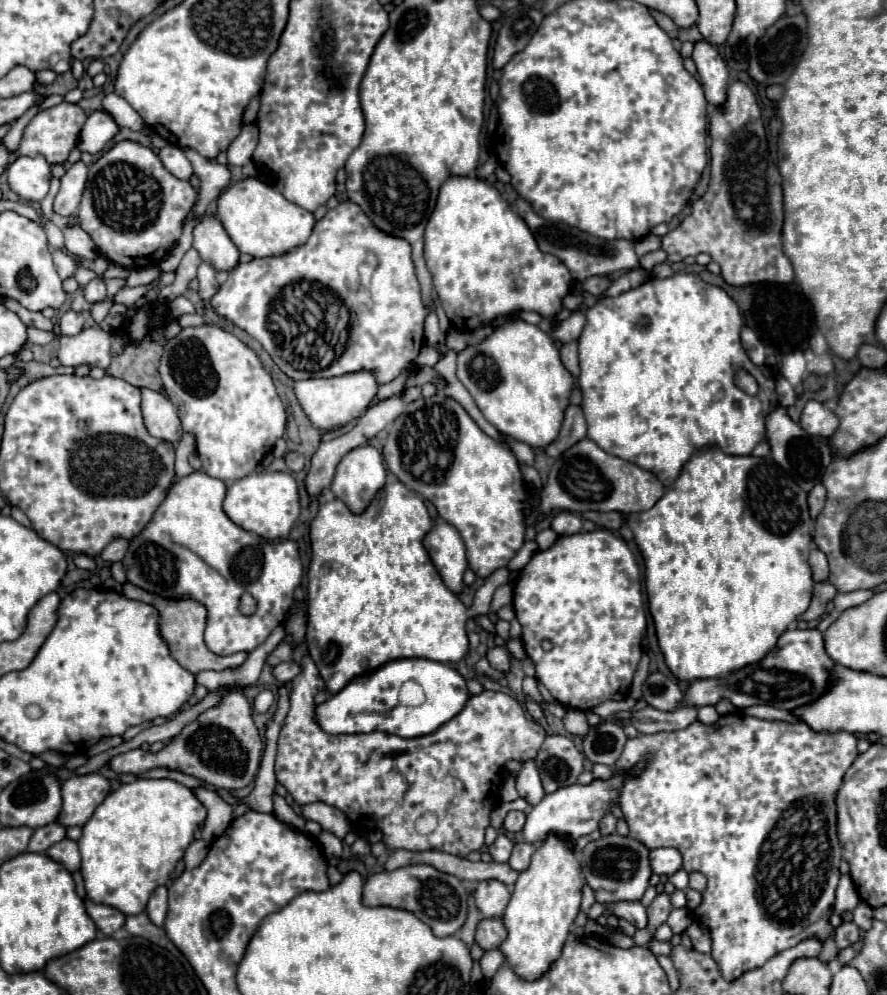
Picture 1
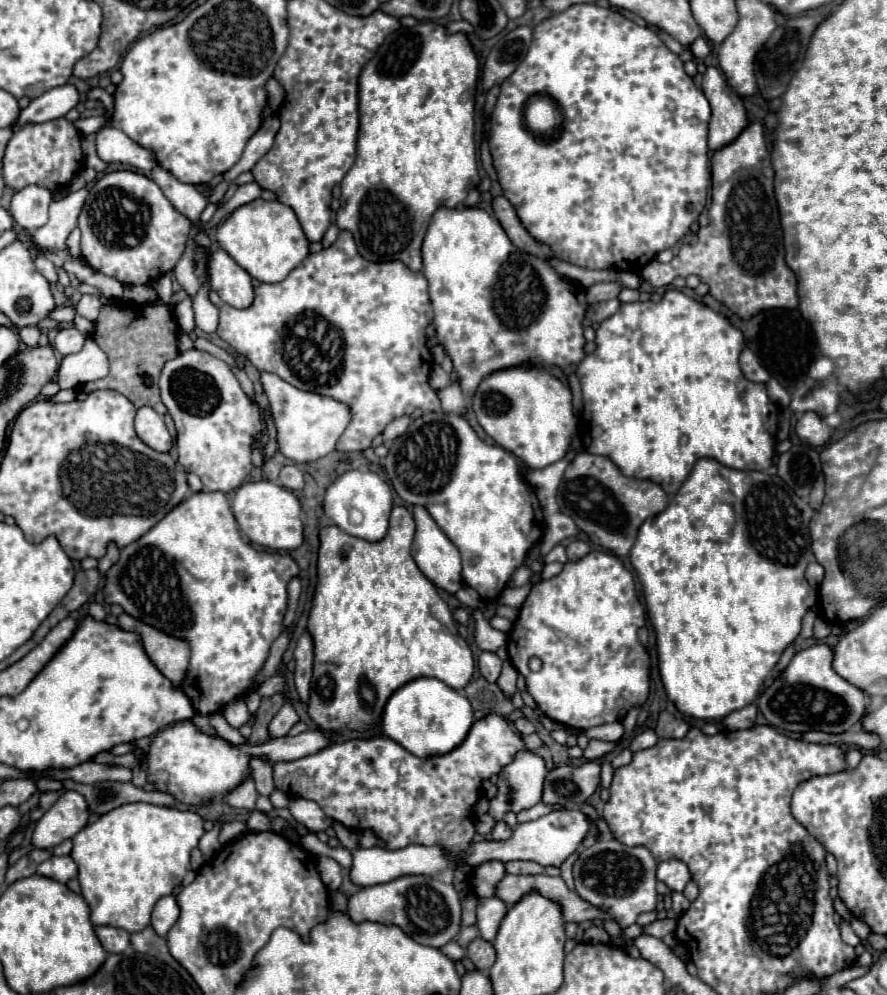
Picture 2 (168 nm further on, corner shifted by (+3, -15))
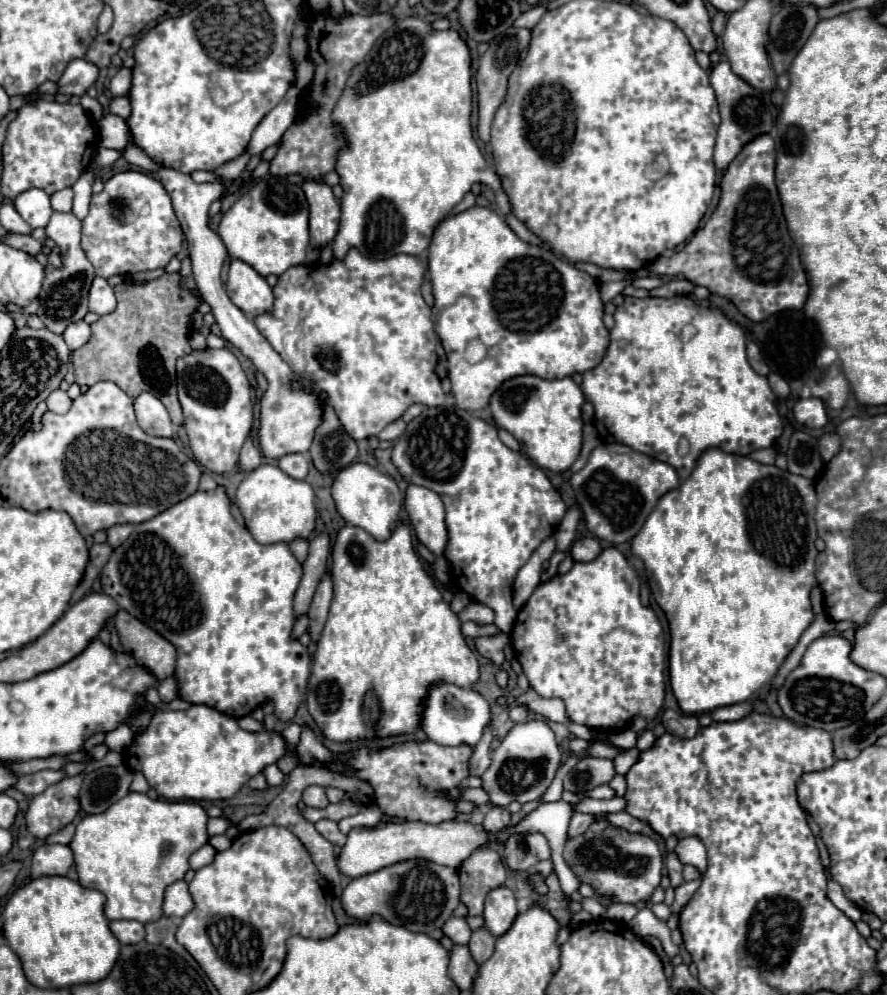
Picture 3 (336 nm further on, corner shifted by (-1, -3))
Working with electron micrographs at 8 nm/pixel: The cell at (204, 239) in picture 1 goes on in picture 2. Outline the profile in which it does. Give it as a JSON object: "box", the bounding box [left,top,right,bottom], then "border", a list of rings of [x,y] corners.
{"box":[208,249,254,309],"border":[[[222,249],[208,255],[208,283],[230,307],[246,309],[254,301],[252,277]]]}

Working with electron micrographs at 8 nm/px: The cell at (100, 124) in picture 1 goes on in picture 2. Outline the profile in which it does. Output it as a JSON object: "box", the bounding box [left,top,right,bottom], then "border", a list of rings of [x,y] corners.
{"box":[96,125,156,171],"border":[[[106,125],[96,135],[96,149],[98,157],[106,163],[126,163],[142,171],[150,171],[156,165],[154,155],[150,151],[138,147],[138,143],[134,143],[126,133],[118,131],[112,125]]]}

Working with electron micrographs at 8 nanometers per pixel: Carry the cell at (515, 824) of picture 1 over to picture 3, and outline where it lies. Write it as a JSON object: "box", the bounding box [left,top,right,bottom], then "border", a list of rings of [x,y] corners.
{"box":[482,807,510,833],"border":[[[490,807],[484,817],[484,823],[482,823],[482,827],[490,833],[498,833],[498,831],[506,829],[508,825],[510,825],[510,811],[502,809],[502,807]]]}

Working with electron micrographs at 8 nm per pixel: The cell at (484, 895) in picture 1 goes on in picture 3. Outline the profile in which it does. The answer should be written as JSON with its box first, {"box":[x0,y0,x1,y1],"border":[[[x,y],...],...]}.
{"box":[484,887,518,937],"border":[[[498,887],[490,891],[490,895],[486,897],[484,921],[486,921],[486,929],[492,935],[500,937],[502,933],[506,933],[516,915],[518,915],[516,897],[508,887]]]}

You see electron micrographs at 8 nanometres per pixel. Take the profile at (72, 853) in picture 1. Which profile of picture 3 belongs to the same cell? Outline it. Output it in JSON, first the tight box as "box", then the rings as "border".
{"box":[32,845,74,877],"border":[[[40,845],[32,855],[32,877],[66,875],[74,865],[74,853],[68,845]]]}

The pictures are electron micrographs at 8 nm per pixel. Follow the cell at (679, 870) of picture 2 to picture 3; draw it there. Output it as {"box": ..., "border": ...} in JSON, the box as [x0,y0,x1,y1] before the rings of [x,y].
{"box":[674,837,706,869],"border":[[[696,837],[680,839],[674,853],[678,855],[682,865],[694,865],[696,869],[706,867],[706,849],[704,849],[702,841]]]}

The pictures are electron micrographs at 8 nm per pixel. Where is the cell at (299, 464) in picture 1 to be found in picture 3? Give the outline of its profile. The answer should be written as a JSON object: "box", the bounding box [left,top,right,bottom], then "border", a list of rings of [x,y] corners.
{"box":[278,453,310,479],"border":[[[294,453],[294,455],[284,455],[284,457],[280,457],[278,467],[280,467],[286,475],[290,475],[290,477],[294,477],[294,479],[304,479],[304,477],[308,475],[310,461],[308,461],[308,457],[302,455],[302,453]]]}

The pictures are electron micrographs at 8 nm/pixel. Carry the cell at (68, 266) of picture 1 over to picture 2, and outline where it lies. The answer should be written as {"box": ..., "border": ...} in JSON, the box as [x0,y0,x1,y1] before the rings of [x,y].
{"box":[34,255,58,283],"border":[[[36,255],[34,257],[34,267],[50,281],[50,283],[56,283],[58,281],[58,275],[56,275],[56,267],[52,261],[48,261],[44,255]]]}

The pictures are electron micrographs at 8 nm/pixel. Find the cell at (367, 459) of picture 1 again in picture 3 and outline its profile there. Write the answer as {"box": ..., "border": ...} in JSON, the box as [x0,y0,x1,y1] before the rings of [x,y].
{"box":[332,463,402,541],"border":[[[352,463],[344,467],[332,483],[332,499],[336,503],[338,513],[342,519],[350,525],[362,527],[368,531],[374,539],[384,541],[392,535],[394,527],[398,525],[400,519],[400,509],[402,509],[402,495],[392,477],[382,473],[380,469],[368,465],[368,463]]]}

